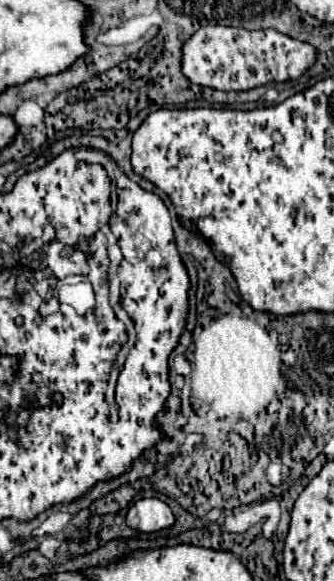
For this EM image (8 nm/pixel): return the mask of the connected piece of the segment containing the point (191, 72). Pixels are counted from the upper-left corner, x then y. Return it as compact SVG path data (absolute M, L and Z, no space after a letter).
M226 25L200 27L182 47L182 73L200 87L218 91L248 91L266 83L298 79L314 65L316 49L276 29L248 31Z

